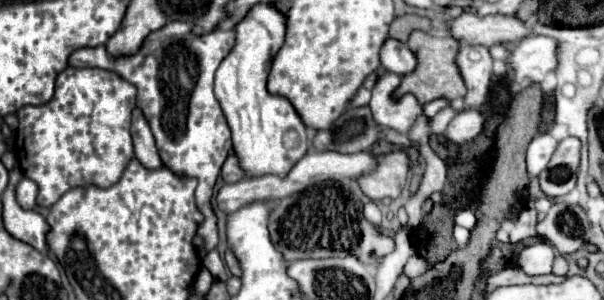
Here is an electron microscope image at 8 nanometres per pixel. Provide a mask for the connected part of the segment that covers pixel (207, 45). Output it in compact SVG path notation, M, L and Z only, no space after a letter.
M170 22L160 30L152 32L142 48L134 56L112 58L104 46L78 48L68 56L68 64L74 68L104 68L114 70L124 80L136 86L136 106L144 112L150 122L158 154L170 170L196 178L196 204L204 216L204 222L198 228L198 236L204 238L202 256L216 248L218 230L216 216L210 206L212 188L218 178L218 170L230 152L230 128L224 120L224 114L214 98L214 72L220 66L222 58L234 46L234 32L228 28L216 28L208 34L194 34L192 26L186 22Z

